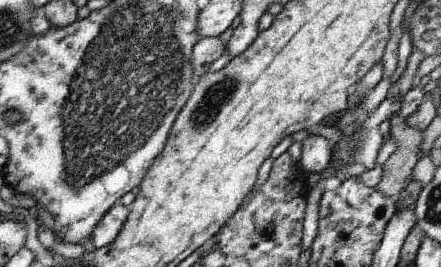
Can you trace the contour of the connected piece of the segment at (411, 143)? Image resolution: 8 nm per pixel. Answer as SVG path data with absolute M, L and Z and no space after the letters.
M392 115L391 136L396 138L397 148L382 165L382 180L375 186L376 190L380 190L388 198L398 197L405 189L412 179L418 158L423 155L420 145L424 140L424 132L408 126L404 119Z

